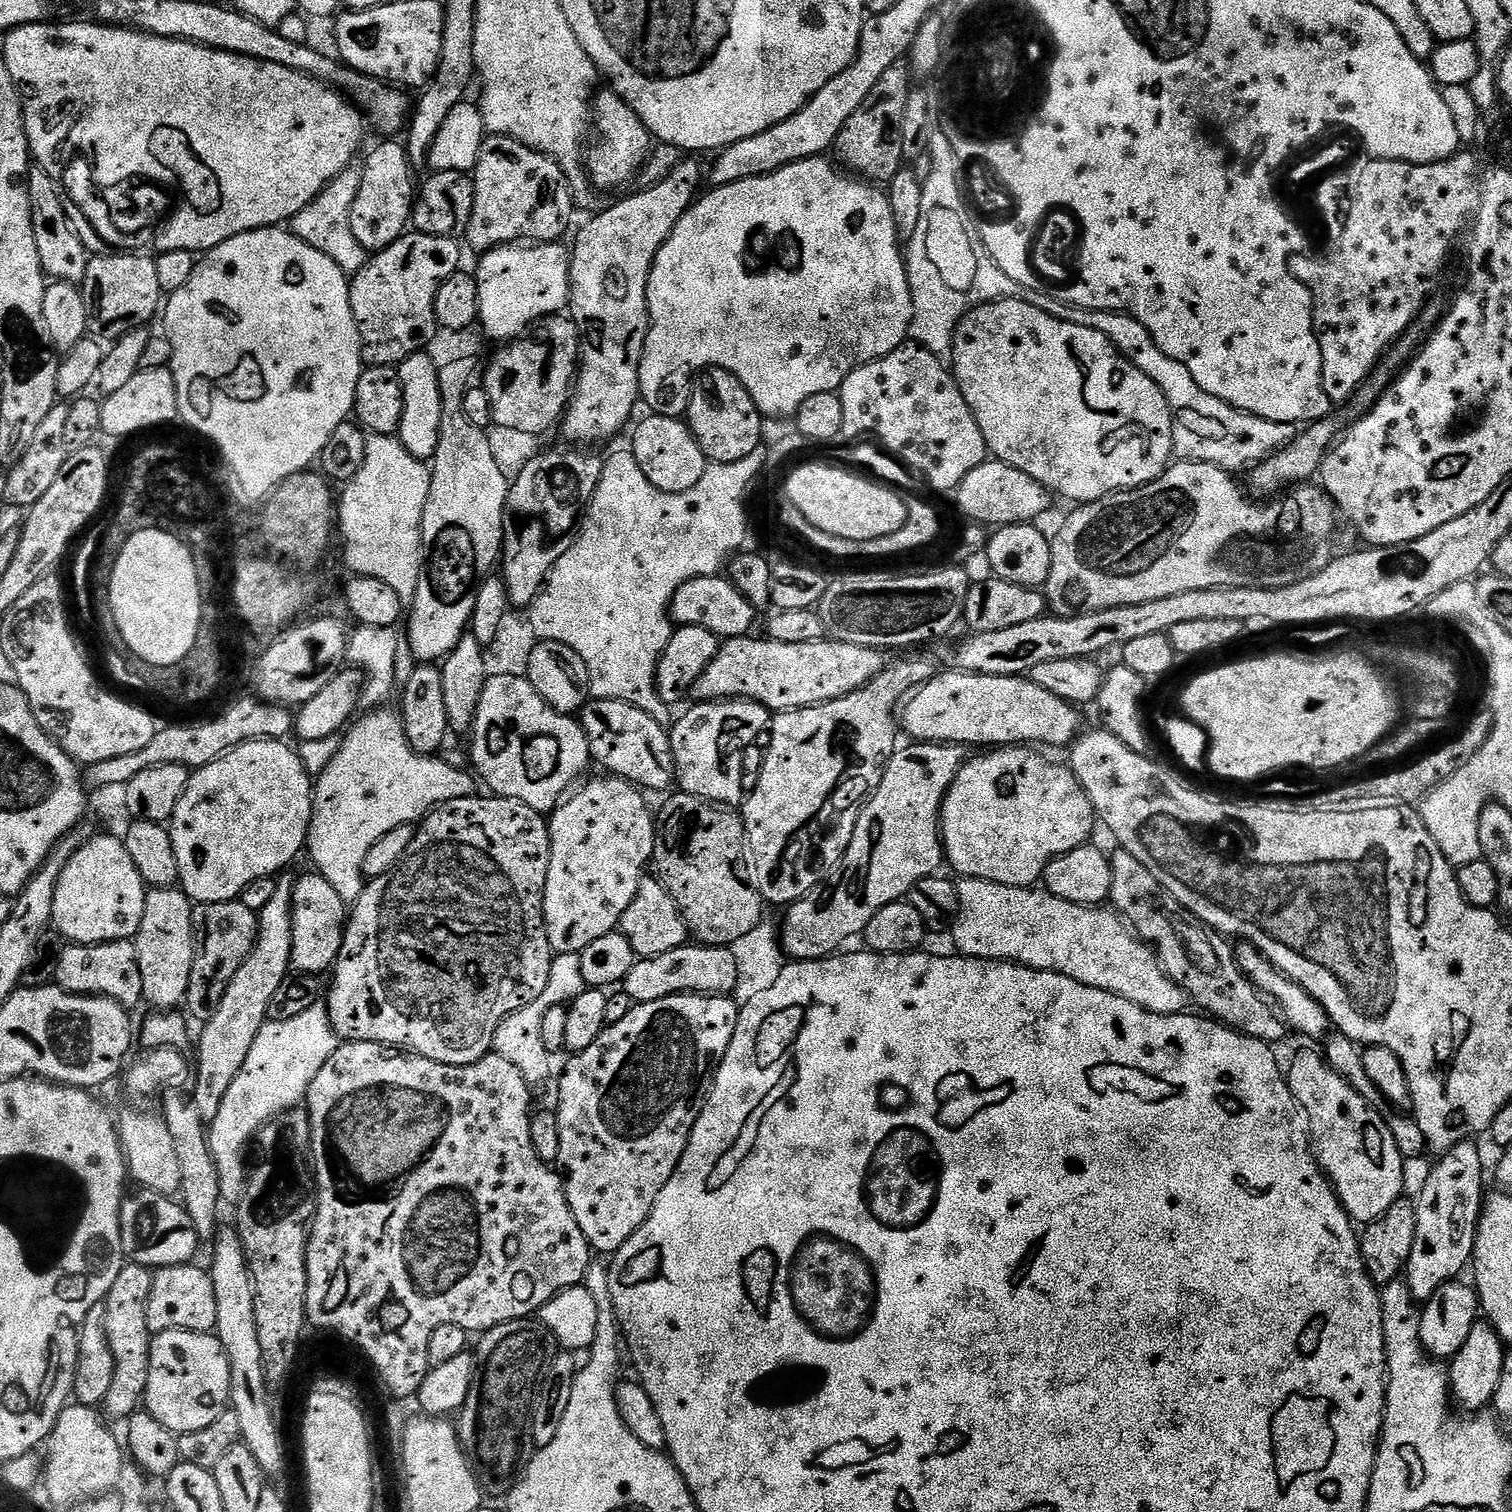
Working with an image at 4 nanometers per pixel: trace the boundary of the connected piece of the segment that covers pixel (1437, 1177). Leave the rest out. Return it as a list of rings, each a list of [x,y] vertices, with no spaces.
[[[1460,1140],[1436,1165],[1420,1188],[1420,1197],[1415,1197],[1418,1226],[1414,1230],[1414,1250],[1408,1259],[1406,1283],[1410,1294],[1417,1302],[1428,1300],[1438,1290],[1438,1286],[1448,1284],[1461,1275],[1463,1268],[1469,1267],[1476,1241],[1476,1227],[1484,1207],[1484,1160],[1480,1148],[1472,1140]]]

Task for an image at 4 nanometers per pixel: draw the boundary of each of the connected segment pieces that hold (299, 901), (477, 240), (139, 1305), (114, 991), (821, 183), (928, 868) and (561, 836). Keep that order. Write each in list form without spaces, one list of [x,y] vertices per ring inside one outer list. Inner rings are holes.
[[[319,874],[304,876],[295,881],[292,889],[292,943],[291,967],[298,972],[311,976],[327,973],[335,965],[344,941],[344,926],[346,923],[346,905],[342,898],[326,878]]]
[[[489,135],[480,151],[476,169],[470,175],[474,186],[474,214],[470,214],[466,241],[476,254],[523,241],[523,236],[532,236],[528,238],[536,242],[556,242],[561,239],[560,235],[568,232],[574,211],[572,188],[564,177],[564,171],[548,156],[535,152],[512,136]]]
[[[131,1262],[125,1263],[124,1268],[118,1274],[118,1278],[114,1278],[114,1286],[110,1286],[107,1296],[102,1301],[106,1310],[106,1338],[110,1342],[110,1350],[114,1350],[114,1358],[116,1359],[114,1378],[112,1378],[110,1390],[107,1391],[102,1405],[103,1415],[109,1421],[127,1421],[128,1417],[141,1407],[144,1398],[146,1378],[150,1374],[150,1354],[148,1349],[152,1347],[152,1337],[154,1335],[150,1330],[150,1326],[146,1326],[146,1306],[150,1306],[152,1274],[153,1269],[151,1268],[143,1268],[141,1264]]]
[[[132,940],[105,944],[73,944],[60,948],[56,958],[55,983],[79,996],[105,996],[122,1007],[135,1010],[144,1000],[142,970],[138,970],[138,954]]]
[[[815,156],[809,160],[788,164],[782,170],[771,172],[769,176],[712,188],[709,196],[701,195],[684,213],[658,250],[648,279],[648,333],[644,351],[640,354],[640,400],[648,403],[649,413],[683,417],[688,411],[690,385],[697,373],[709,368],[722,368],[725,373],[736,376],[742,386],[746,386],[761,417],[792,418],[802,406],[802,402],[810,398],[810,394],[836,392],[845,378],[860,365],[868,364],[871,360],[880,360],[909,339],[912,291],[908,285],[906,256],[902,251],[900,236],[896,232],[894,210],[888,201],[888,193],[881,189],[879,192],[876,189],[879,187],[871,183],[844,176],[839,176],[832,169],[828,158]]]
[[[908,742],[908,745],[897,747],[896,753],[890,758],[890,762],[884,768],[882,774],[882,782],[877,786],[876,791],[868,797],[866,803],[859,809],[856,818],[856,828],[852,831],[850,839],[847,841],[848,849],[844,852],[844,857],[840,860],[840,865],[836,868],[836,873],[829,878],[828,884],[824,884],[821,888],[813,890],[809,896],[804,896],[788,913],[784,916],[784,929],[779,929],[778,940],[782,945],[782,952],[788,955],[793,961],[802,960],[822,960],[826,956],[839,953],[847,940],[859,937],[866,930],[866,926],[870,922],[870,918],[874,918],[874,914],[878,914],[878,910],[882,910],[882,906],[890,906],[891,904],[901,903],[911,892],[913,886],[918,882],[922,882],[922,878],[937,875],[941,871],[940,860],[945,859],[944,846],[940,838],[940,806],[944,803],[944,796],[950,790],[950,786],[954,782],[954,778],[960,773],[960,768],[966,763],[965,749],[960,746],[949,746],[946,744],[937,744],[935,742]]]
[[[604,774],[601,777],[601,780],[590,781],[581,792],[573,791],[550,816],[552,853],[544,891],[544,929],[556,954],[578,954],[586,950],[590,942],[619,929],[622,914],[626,914],[626,906],[634,902],[634,894],[638,894],[640,879],[646,875],[644,867],[649,867],[656,845],[658,824],[653,809],[651,812],[644,801],[645,793],[619,776]]]

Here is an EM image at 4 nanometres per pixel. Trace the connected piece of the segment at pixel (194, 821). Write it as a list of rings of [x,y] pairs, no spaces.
[[[251,740],[232,748],[225,756],[220,756],[204,768],[195,769],[188,777],[188,785],[174,810],[170,821],[170,831],[174,842],[174,858],[178,858],[179,887],[188,895],[188,899],[196,904],[217,904],[227,900],[235,900],[240,893],[258,878],[275,877],[296,855],[305,851],[308,842],[308,827],[312,821],[312,798],[314,780],[303,766],[295,747],[287,748],[284,740]]]

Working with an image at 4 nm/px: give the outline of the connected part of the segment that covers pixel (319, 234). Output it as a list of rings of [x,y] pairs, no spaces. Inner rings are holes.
[[[349,166],[342,170],[342,174],[333,178],[290,221],[290,231],[299,240],[306,242],[306,246],[314,246],[314,250],[326,254],[326,258],[330,258],[330,262],[334,262],[334,266],[338,266],[346,274],[362,270],[362,266],[370,259],[370,254],[362,246],[362,242],[354,238],[354,230],[350,230],[350,210],[354,206],[354,198],[358,198],[358,186],[362,186],[362,167]]]

